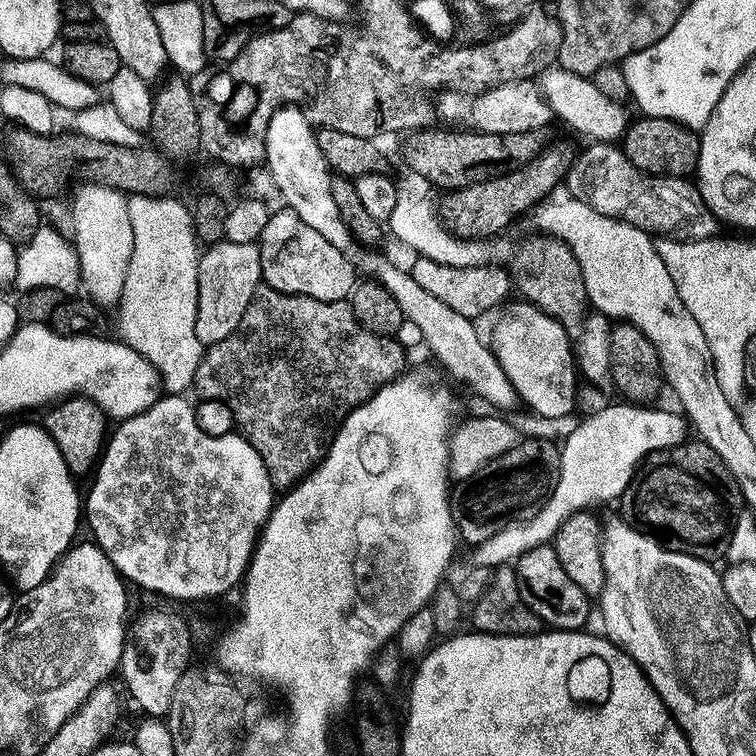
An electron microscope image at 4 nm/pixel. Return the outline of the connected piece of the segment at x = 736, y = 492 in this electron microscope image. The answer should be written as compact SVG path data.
M685 442L676 444L673 448L663 448L660 452L653 452L637 468L632 481L620 495L619 515L632 527L655 534L675 552L685 552L697 556L699 560L716 562L716 559L720 560L725 555L732 528L742 511L742 497L736 479L732 477L730 470L726 470L726 462L722 462L722 458L718 458L718 454L714 454L714 450L710 450L708 444L695 443Z

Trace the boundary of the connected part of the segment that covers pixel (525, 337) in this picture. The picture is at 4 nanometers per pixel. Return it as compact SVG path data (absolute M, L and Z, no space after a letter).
M531 302L520 303L524 304L509 303L503 309L504 317L497 322L492 340L490 336L491 347L519 399L523 403L525 400L538 415L548 420L560 420L570 415L576 404L578 363L573 341L553 316Z

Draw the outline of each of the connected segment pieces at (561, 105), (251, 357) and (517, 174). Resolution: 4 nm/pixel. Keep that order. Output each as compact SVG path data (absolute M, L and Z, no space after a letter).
M550 66L541 71L539 90L549 105L553 115L578 133L588 136L595 143L615 143L619 141L630 123L624 106L598 91L589 77L574 74L559 66Z
M261 286L256 289L250 306L246 306L246 314L242 314L242 322L238 322L238 326L234 331L226 334L226 338L222 338L222 342L210 344L205 347L201 364L197 368L194 388L195 391L198 390L201 392L199 395L203 399L221 400L222 402L226 402L226 406L230 406L230 410L236 419L236 428L239 435L248 440L250 446L254 446L254 450L258 450L258 454L262 458L262 462L272 479L273 489L287 490L308 475L313 465L324 455L330 443L330 434L335 433L336 429L343 424L346 417L358 405L366 403L377 390L384 387L385 384L389 384L392 380L395 380L397 376L405 371L404 356L406 356L406 349L397 342L395 336L373 334L370 330L359 327L356 323L356 315L354 314L352 305L347 299L319 300L318 298L310 298L309 296L286 294L274 288Z
M556 141L548 145L539 159L532 159L526 166L515 168L514 171L505 175L495 176L494 179L487 179L486 182L475 183L472 186L449 191L443 202L440 202L440 216L449 229L464 239L491 239L495 235L506 229L514 216L525 212L529 213L537 204L543 203L553 192L559 183L560 185L567 179L568 170L571 168L578 155L577 149L573 149L566 142Z

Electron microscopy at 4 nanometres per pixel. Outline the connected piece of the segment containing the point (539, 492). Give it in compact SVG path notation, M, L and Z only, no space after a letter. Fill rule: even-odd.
M521 439L501 456L486 462L486 466L451 489L452 522L459 539L463 543L465 540L468 546L481 544L508 523L510 514L520 514L523 508L532 510L543 504L556 485L559 472L557 445L544 440Z

